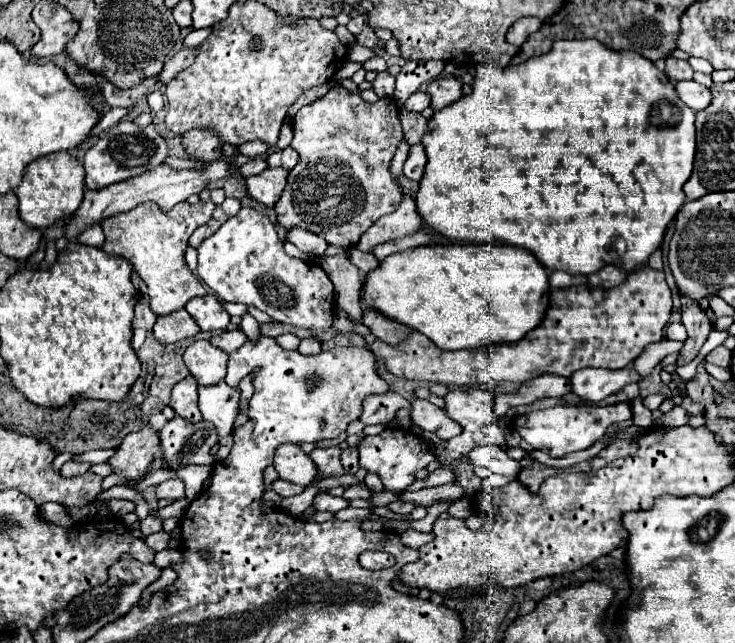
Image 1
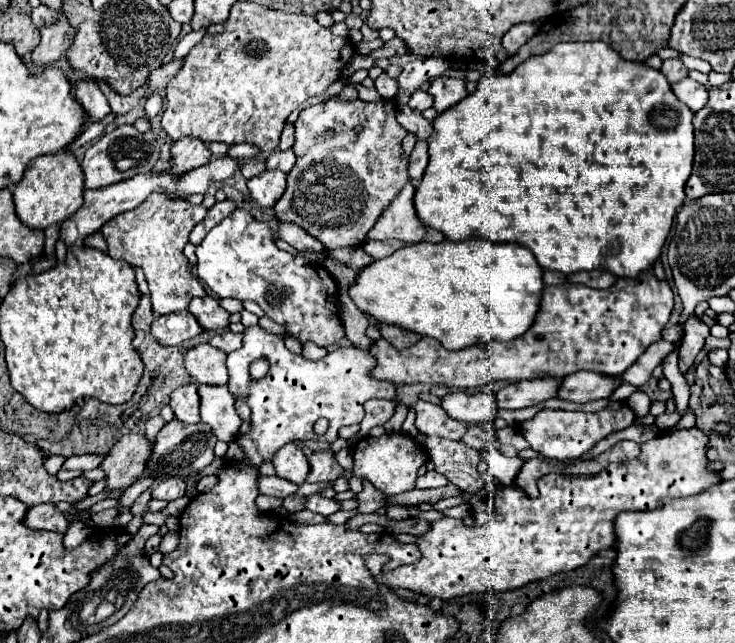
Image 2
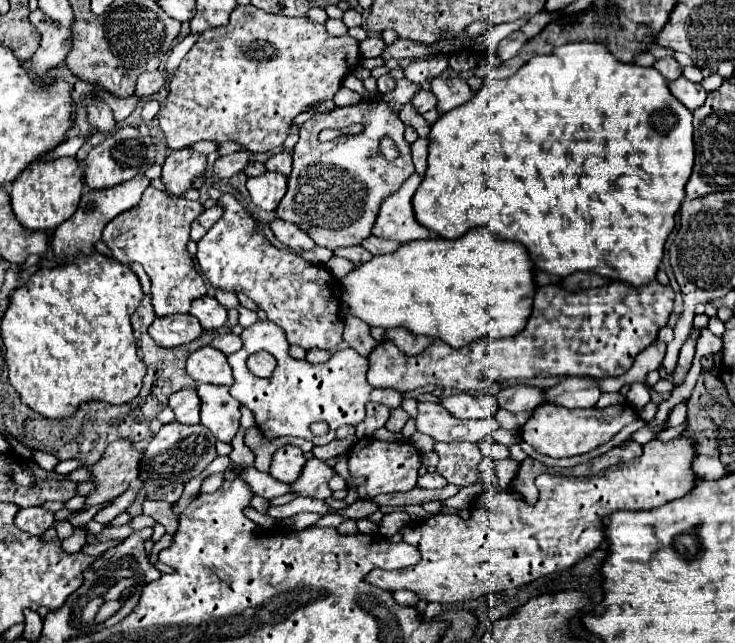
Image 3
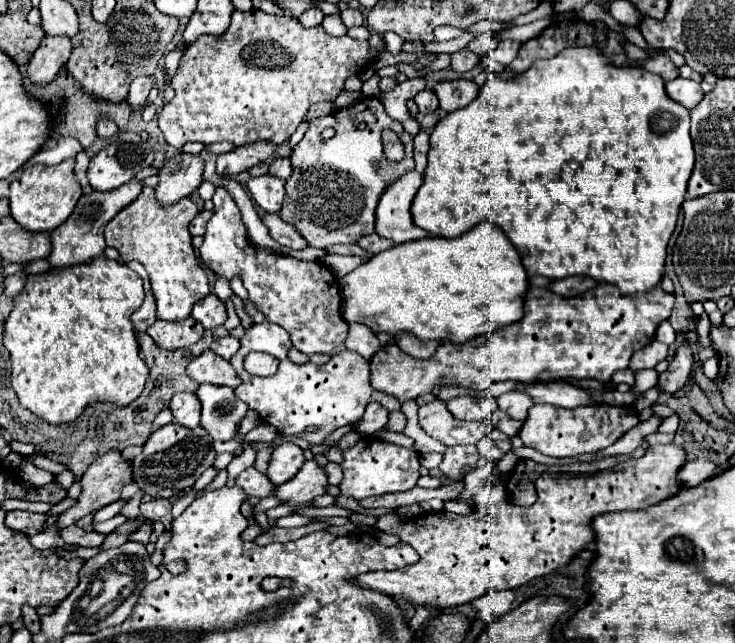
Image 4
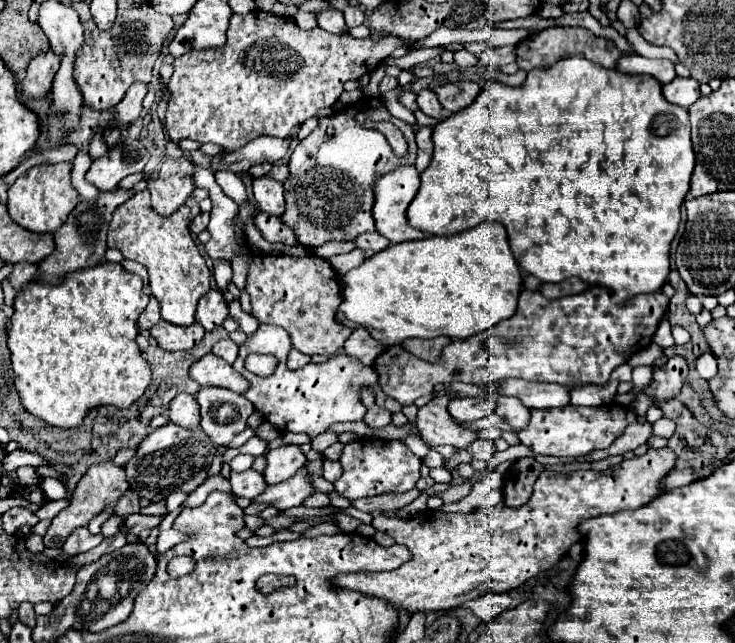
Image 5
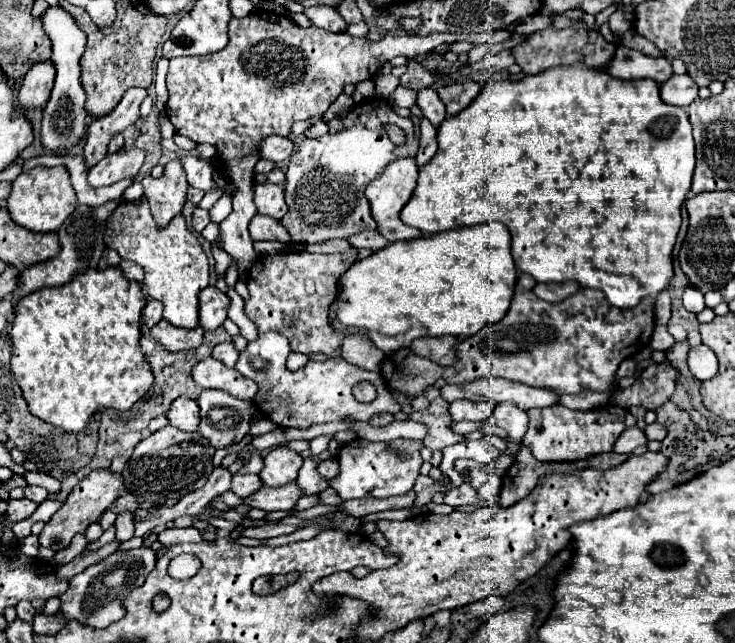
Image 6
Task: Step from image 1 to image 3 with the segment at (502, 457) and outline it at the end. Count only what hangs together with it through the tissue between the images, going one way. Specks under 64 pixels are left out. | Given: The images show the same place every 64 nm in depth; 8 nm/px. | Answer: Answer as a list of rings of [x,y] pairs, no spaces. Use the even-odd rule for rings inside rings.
[[[504,458],[504,460],[494,460],[494,474],[498,476],[498,486],[500,488],[508,488],[510,486],[510,482],[512,482],[512,478],[516,476],[516,472],[518,472],[518,462],[516,460],[512,460],[512,458]]]

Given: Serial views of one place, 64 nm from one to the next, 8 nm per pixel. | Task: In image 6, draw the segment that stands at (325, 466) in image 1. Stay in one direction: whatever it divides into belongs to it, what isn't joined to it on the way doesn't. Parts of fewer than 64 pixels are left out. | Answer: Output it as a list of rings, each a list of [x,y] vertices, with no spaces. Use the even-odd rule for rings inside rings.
[[[290,482],[278,488],[268,488],[262,486],[262,490],[258,490],[256,494],[252,494],[250,498],[244,498],[244,504],[252,506],[252,508],[260,508],[266,512],[272,510],[292,510],[298,502],[298,498],[304,496],[304,492],[300,490],[298,482]]]

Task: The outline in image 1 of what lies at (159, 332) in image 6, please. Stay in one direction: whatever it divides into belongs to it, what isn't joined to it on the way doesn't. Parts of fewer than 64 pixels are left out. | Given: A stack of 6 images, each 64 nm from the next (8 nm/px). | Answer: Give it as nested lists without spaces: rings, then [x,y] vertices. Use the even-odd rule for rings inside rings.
[[[182,308],[182,310],[174,310],[172,314],[160,316],[154,324],[154,338],[162,344],[170,344],[170,342],[178,342],[184,338],[192,338],[194,334],[198,334],[200,328],[198,324],[190,318],[190,314]]]

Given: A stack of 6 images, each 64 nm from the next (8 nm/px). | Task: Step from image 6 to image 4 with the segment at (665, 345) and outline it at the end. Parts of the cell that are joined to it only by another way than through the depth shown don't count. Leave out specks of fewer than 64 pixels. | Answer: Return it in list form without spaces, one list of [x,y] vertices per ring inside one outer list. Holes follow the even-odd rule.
[[[662,322],[662,326],[658,326],[656,340],[664,342],[664,344],[672,344],[674,338],[676,338],[676,332],[674,332],[674,328],[670,326],[670,322]]]

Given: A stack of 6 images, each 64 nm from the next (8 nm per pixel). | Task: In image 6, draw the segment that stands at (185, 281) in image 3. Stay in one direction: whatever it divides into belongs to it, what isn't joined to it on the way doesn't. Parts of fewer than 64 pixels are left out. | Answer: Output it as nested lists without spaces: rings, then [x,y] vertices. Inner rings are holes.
[[[144,196],[122,202],[106,224],[106,246],[114,248],[124,260],[132,260],[144,268],[144,288],[150,298],[164,304],[166,322],[188,330],[198,326],[198,294],[208,286],[208,258],[198,238],[188,230],[182,212],[168,226],[158,226]]]

